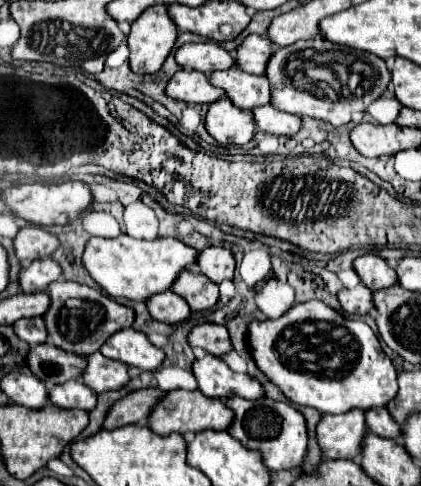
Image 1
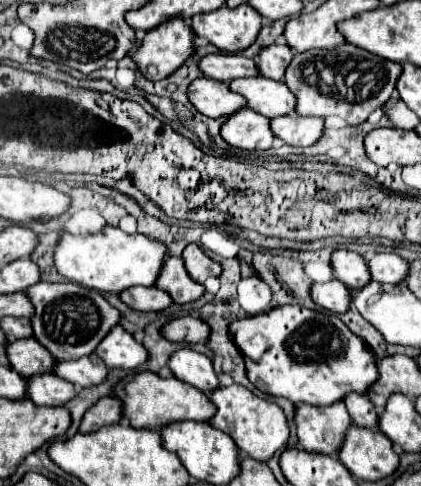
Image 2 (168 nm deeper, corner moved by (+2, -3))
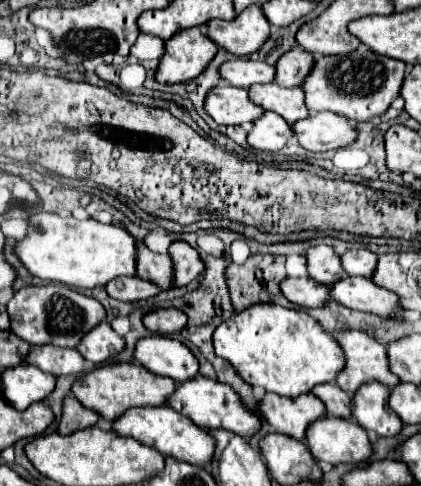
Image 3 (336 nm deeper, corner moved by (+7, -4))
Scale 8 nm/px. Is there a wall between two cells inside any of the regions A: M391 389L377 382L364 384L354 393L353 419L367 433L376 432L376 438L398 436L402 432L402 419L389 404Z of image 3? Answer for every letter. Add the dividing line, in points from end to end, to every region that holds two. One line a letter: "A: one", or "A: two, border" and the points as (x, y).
A: one

